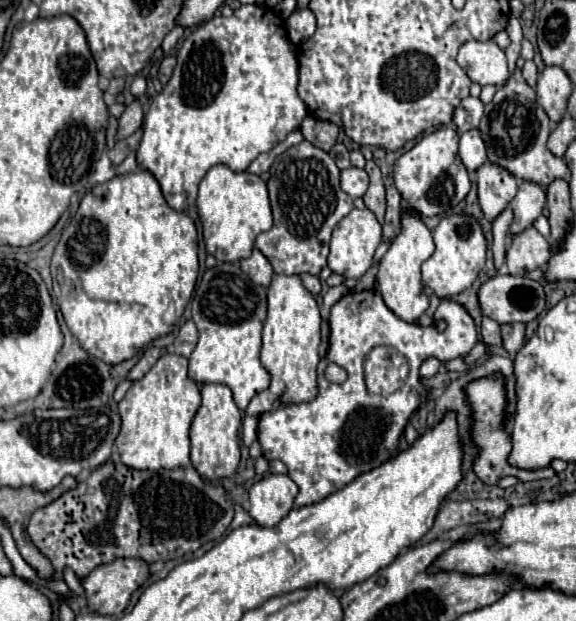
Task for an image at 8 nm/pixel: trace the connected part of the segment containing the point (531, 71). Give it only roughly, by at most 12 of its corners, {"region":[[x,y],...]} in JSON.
{"region":[[528,60],[522,68],[522,76],[528,86],[536,86],[536,66]]}

